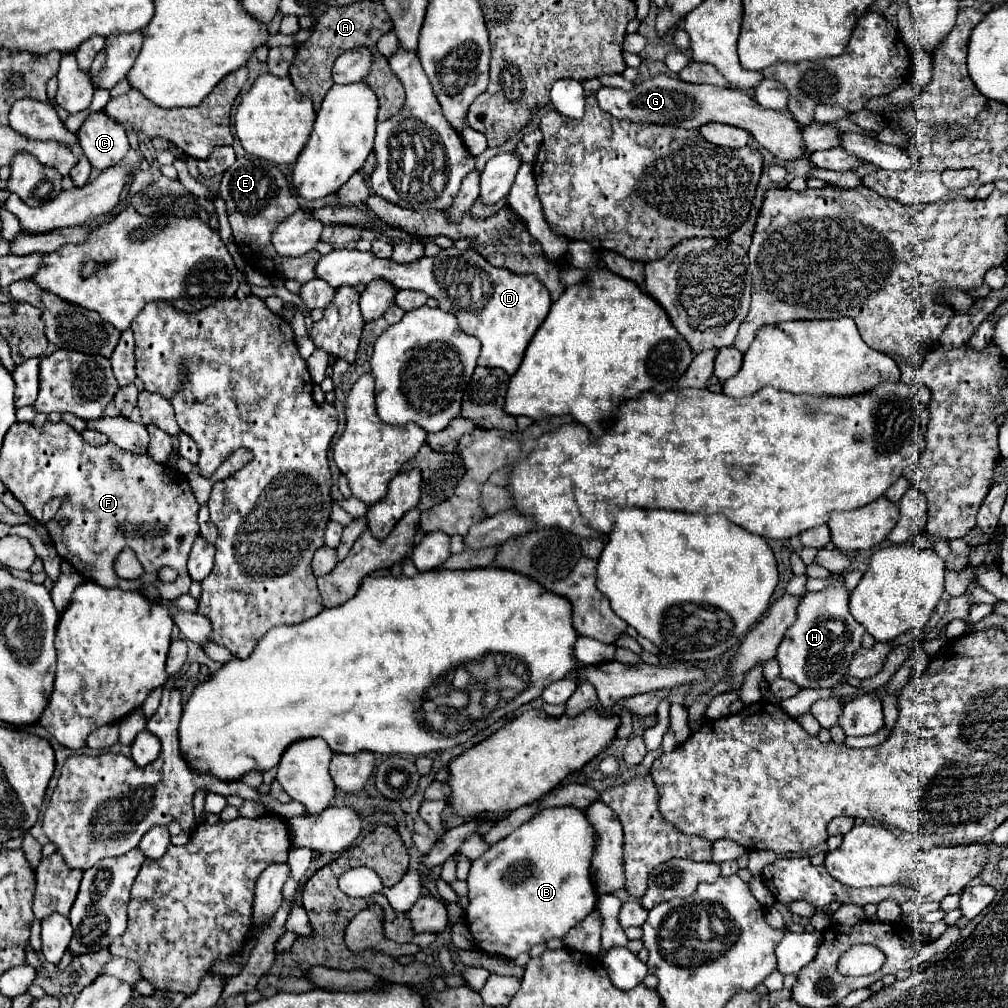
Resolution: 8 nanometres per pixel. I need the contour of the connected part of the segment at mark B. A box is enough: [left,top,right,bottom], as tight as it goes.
[468,807,596,959]

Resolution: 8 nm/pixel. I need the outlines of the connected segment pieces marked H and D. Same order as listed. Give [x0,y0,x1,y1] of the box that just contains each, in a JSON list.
[[778,575,866,689],[316,249,550,375]]

